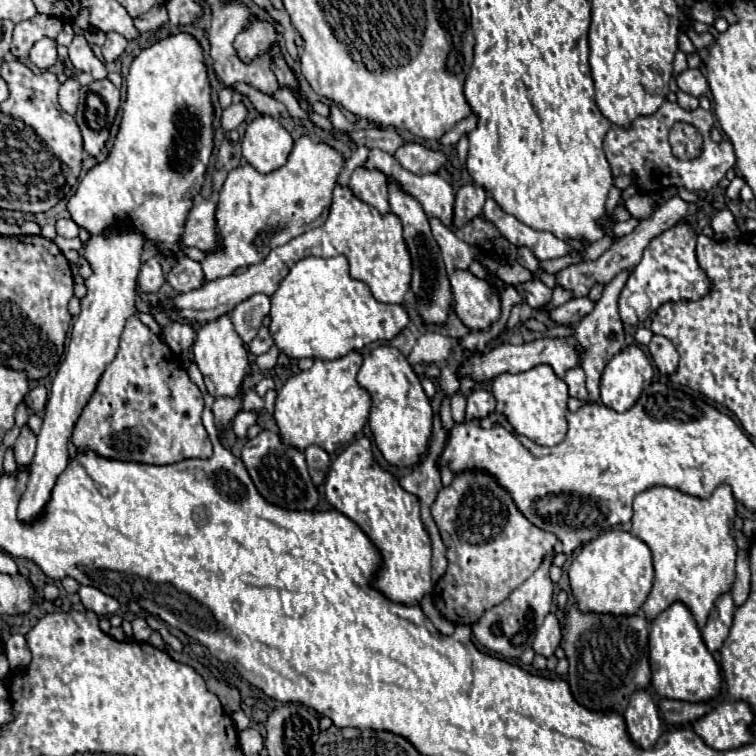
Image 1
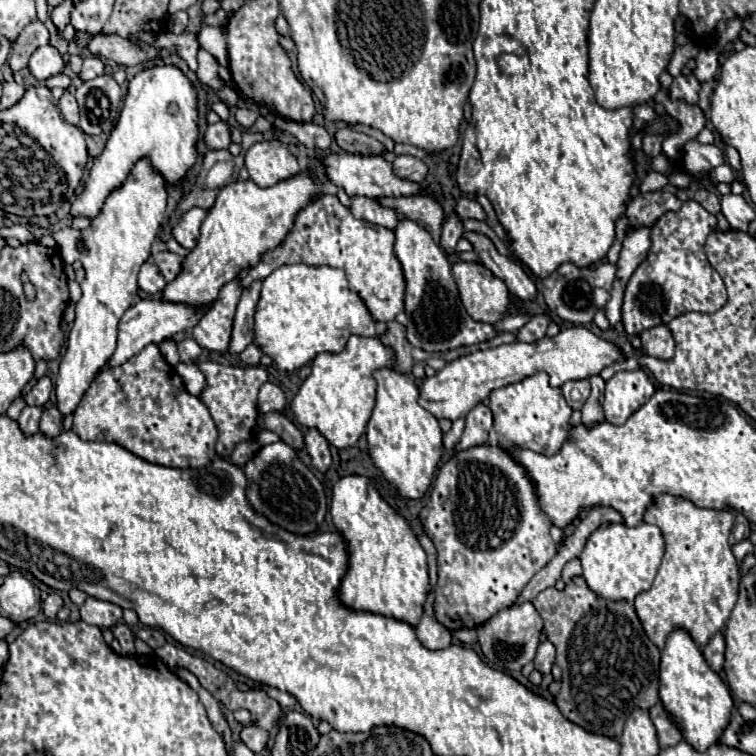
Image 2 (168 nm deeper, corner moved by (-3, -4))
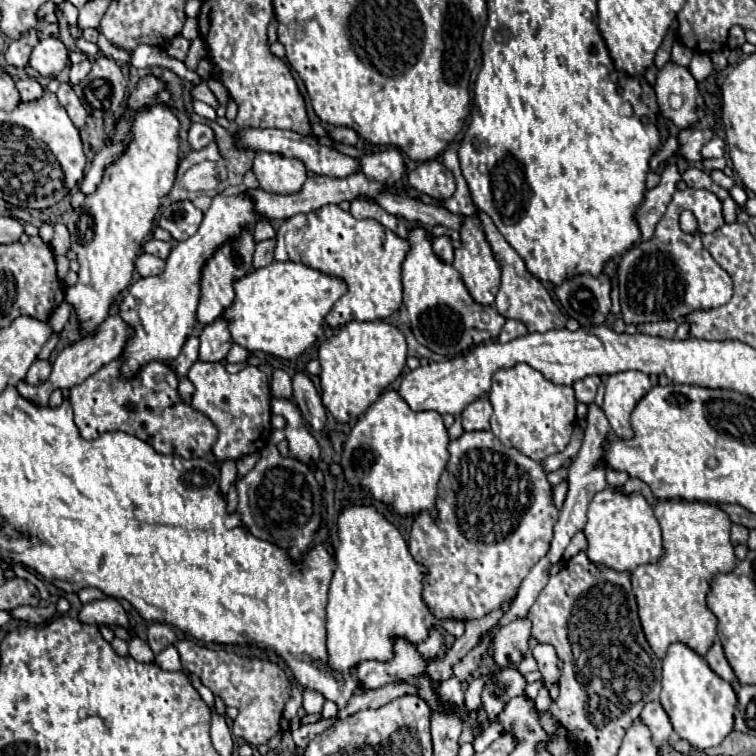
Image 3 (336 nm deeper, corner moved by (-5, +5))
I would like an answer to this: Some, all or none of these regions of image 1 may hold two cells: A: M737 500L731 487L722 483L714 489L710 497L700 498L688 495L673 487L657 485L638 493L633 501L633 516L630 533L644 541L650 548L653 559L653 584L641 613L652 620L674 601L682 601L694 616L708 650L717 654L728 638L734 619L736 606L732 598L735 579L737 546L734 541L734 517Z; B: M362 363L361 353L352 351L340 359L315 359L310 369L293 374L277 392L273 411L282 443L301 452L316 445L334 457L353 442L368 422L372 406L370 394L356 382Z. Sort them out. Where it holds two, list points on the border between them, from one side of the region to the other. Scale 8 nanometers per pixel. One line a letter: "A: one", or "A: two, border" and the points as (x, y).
A: two, border (730, 591), (724, 592), (714, 602), (705, 622), (700, 627)
B: one

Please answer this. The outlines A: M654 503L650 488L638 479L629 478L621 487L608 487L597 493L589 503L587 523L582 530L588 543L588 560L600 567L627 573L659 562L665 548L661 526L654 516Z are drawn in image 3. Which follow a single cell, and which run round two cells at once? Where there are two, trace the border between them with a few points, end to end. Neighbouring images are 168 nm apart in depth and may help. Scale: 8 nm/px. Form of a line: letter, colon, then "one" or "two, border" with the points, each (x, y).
A: two, border (620, 487), (619, 489), (623, 493), (638, 492), (652, 506)

